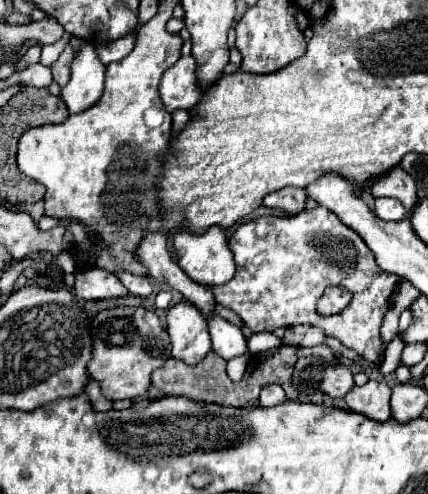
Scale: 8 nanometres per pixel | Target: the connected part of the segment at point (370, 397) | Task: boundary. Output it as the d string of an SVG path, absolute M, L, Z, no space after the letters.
M368 381L362 387L352 387L344 397L350 411L362 413L376 421L390 419L390 385L384 381Z

